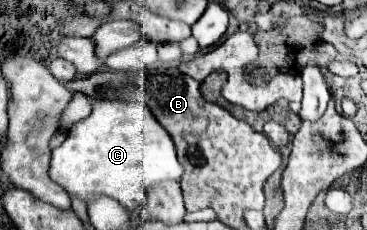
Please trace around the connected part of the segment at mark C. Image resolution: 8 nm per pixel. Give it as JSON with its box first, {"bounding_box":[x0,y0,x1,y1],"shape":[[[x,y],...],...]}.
{"bounding_box":[50,100,182,212],"shape":[[[92,100],[92,112],[88,118],[78,120],[70,130],[66,140],[52,150],[50,162],[50,178],[58,182],[68,194],[76,194],[82,200],[90,200],[92,196],[104,194],[118,200],[130,212],[140,208],[146,202],[146,190],[158,182],[166,180],[180,180],[182,166],[176,158],[176,148],[172,136],[160,122],[154,118],[146,102],[134,100]]]}

